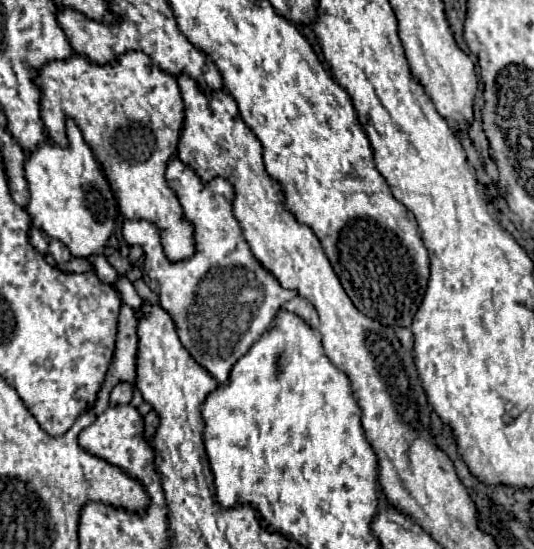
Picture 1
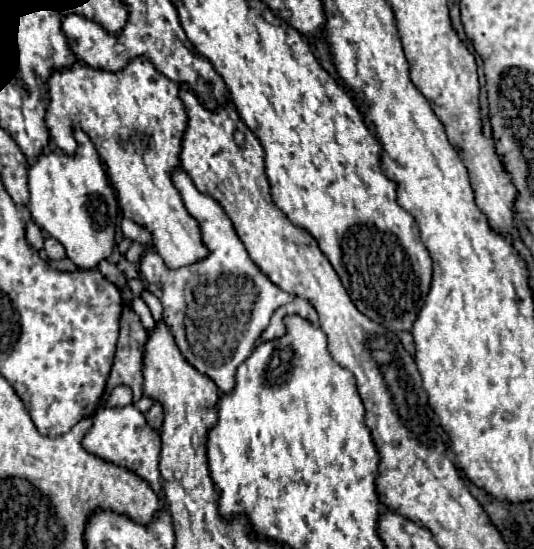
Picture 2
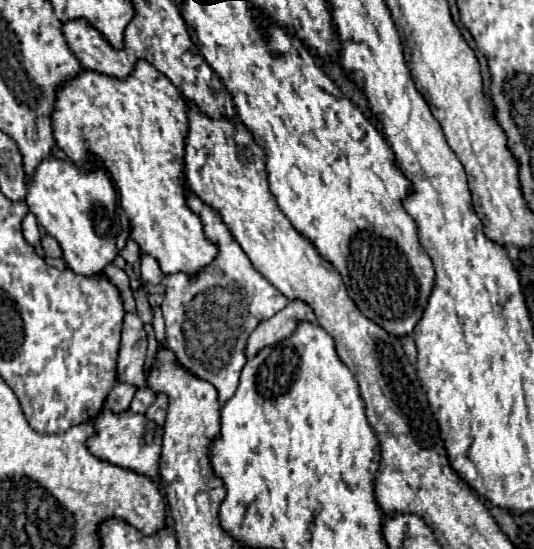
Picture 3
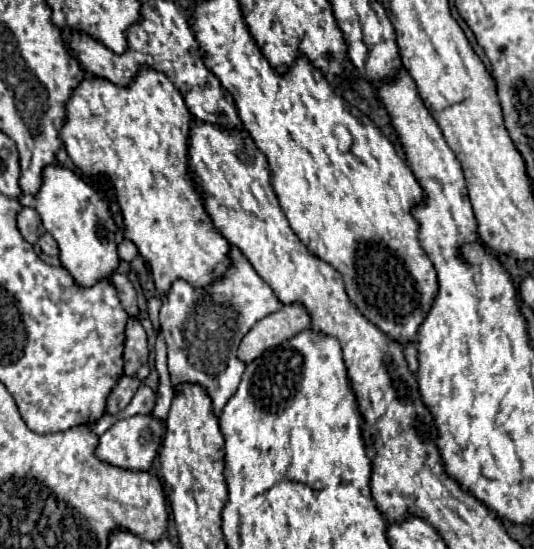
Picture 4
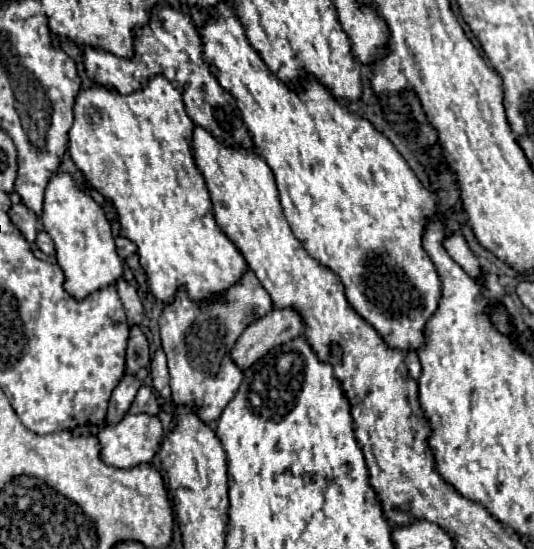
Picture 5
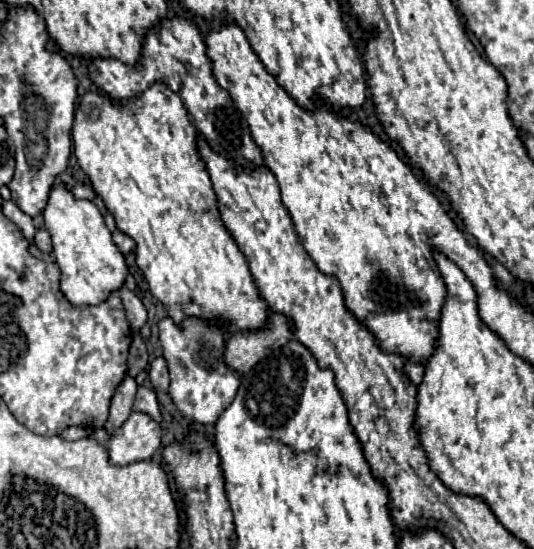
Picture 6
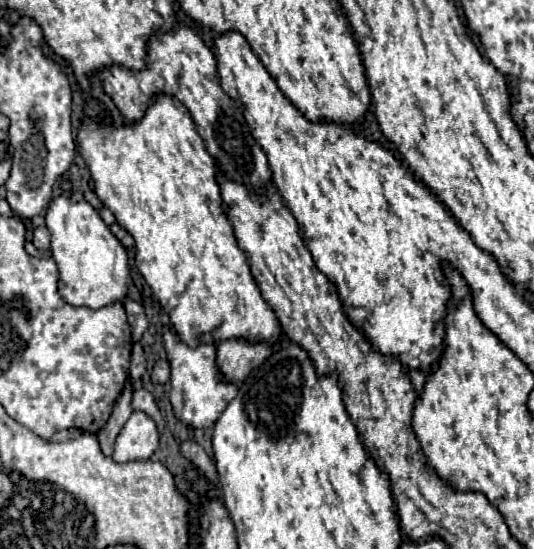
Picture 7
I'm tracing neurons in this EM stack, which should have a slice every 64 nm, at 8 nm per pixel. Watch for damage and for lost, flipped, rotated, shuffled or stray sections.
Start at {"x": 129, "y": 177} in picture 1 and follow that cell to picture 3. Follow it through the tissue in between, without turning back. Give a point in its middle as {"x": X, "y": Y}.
{"x": 138, "y": 125}

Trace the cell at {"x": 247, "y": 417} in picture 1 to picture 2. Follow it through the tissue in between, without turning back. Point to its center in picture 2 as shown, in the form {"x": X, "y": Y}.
{"x": 291, "y": 451}

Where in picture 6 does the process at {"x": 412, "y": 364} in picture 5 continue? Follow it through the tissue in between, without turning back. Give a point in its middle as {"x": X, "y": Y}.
{"x": 416, "y": 370}

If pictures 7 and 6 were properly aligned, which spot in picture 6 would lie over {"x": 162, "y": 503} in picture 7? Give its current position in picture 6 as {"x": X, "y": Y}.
{"x": 162, "y": 503}

